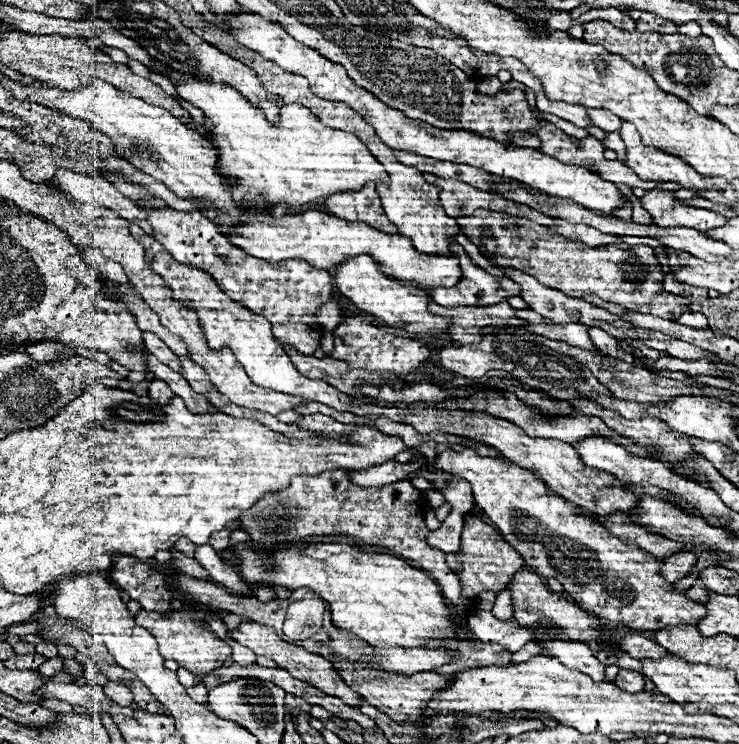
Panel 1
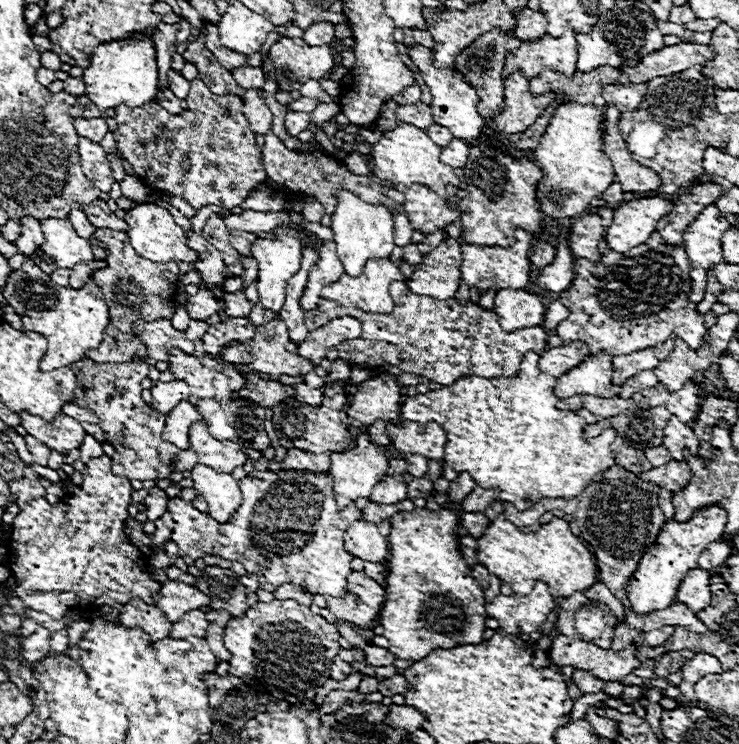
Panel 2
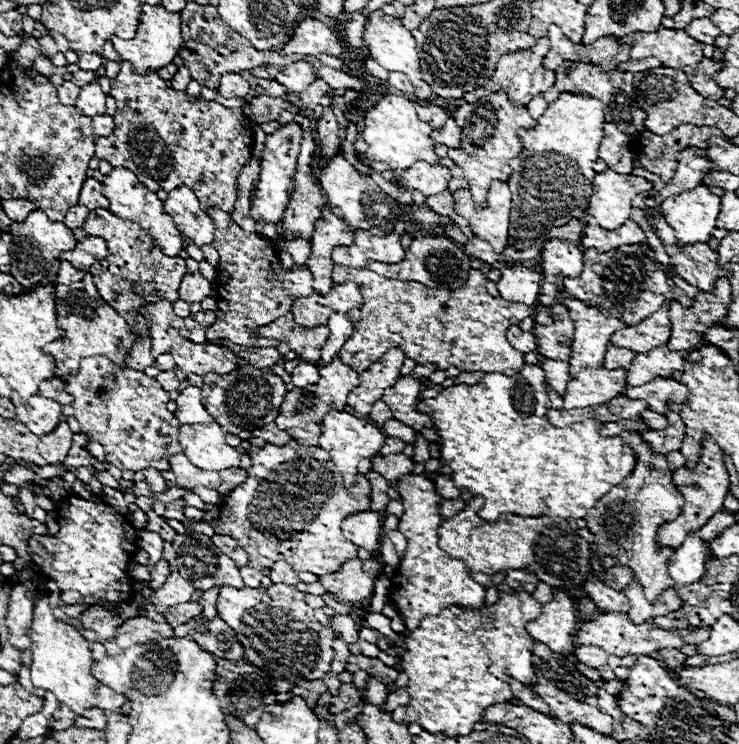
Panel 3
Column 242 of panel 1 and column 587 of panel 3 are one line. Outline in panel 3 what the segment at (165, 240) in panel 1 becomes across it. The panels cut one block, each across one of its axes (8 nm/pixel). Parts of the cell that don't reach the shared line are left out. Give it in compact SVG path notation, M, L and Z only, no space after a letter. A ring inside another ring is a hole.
M624 244L624 248L614 248L612 252L584 252L584 268L578 278L564 280L564 294L576 298L588 306L606 308L618 320L624 320L628 326L640 324L644 318L654 314L666 300L678 300L684 308L692 306L692 298L686 296L672 278L666 276L662 266L648 258L640 246Z

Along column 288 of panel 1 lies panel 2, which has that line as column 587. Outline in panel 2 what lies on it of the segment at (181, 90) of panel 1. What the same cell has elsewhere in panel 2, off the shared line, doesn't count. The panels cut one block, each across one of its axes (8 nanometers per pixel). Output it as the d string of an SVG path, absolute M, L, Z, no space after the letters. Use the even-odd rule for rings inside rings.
M560 104L554 116L550 118L550 124L542 134L540 146L534 152L534 158L542 166L542 174L544 174L544 178L538 184L538 204L548 220L562 220L584 214L584 210L590 206L590 200L594 196L600 196L616 180L612 162L602 152L604 146L602 122L604 122L604 112L594 104Z

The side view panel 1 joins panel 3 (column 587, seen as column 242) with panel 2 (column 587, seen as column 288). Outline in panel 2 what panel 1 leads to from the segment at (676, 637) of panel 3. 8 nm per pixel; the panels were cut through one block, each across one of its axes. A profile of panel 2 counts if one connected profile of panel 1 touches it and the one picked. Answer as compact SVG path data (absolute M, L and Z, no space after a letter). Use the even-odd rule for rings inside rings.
M560 634L552 640L548 660L560 668L572 666L576 670L586 670L604 682L620 682L640 666L640 660L634 656L634 652L634 644L626 646L624 656L620 656L614 650L602 650L592 642Z

